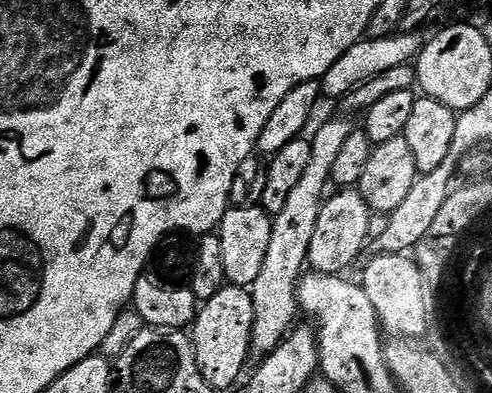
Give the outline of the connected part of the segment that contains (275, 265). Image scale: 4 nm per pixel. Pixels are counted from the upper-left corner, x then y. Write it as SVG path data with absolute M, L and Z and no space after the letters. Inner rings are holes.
M326 122L312 134L312 156L304 167L304 176L296 183L295 190L288 195L284 209L273 215L272 240L268 243L263 268L260 276L256 276L256 280L248 288L252 296L252 309L256 311L250 345L255 355L265 356L274 351L299 321L298 284L308 266L308 248L312 244L312 235L316 233L316 220L322 211L326 186L331 185L332 164L348 141L351 129L351 123Z

